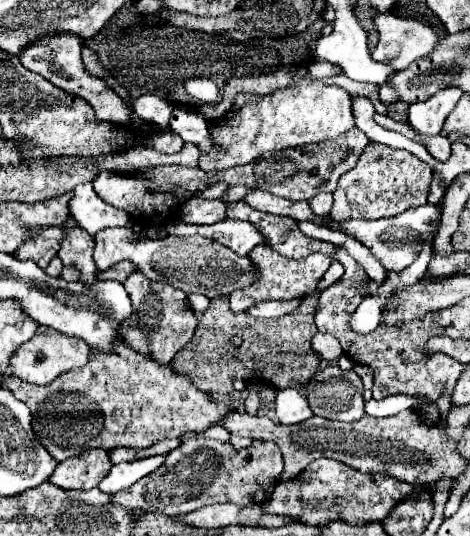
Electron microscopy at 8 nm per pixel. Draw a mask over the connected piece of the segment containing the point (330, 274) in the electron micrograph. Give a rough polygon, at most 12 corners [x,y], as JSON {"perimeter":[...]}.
{"perimeter":[[332,263],[320,279],[316,293],[322,293],[328,285],[344,275],[340,263]]}

